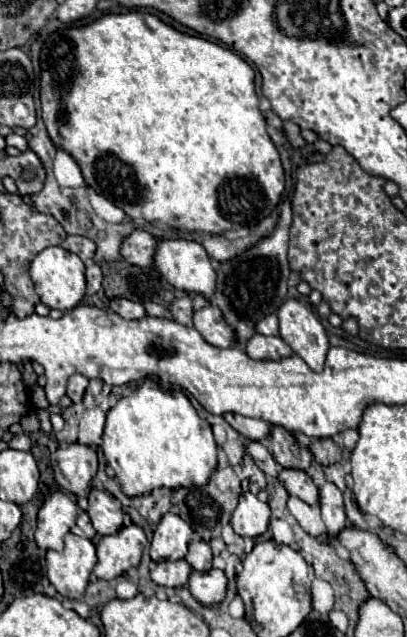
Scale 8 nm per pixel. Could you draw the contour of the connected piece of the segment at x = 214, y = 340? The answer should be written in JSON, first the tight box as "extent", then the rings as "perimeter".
{"extent":[193,305,235,347],"perimeter":[[[209,305],[205,309],[195,311],[193,317],[195,329],[203,335],[203,339],[215,347],[233,347],[235,345],[235,333],[233,327],[225,321],[221,309],[217,305]]]}

